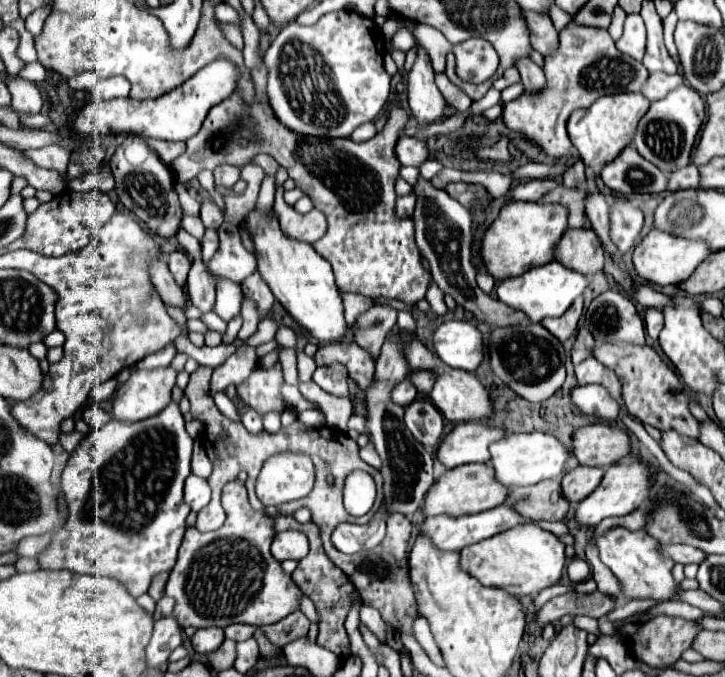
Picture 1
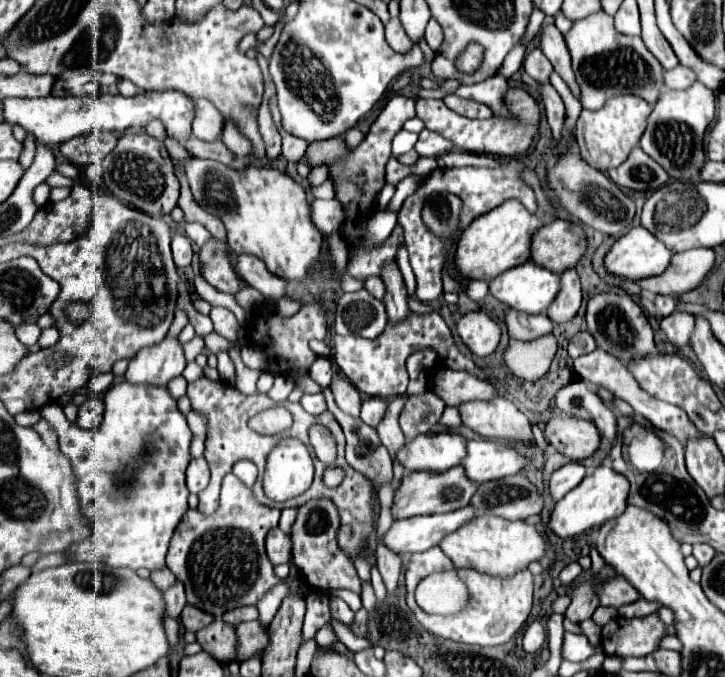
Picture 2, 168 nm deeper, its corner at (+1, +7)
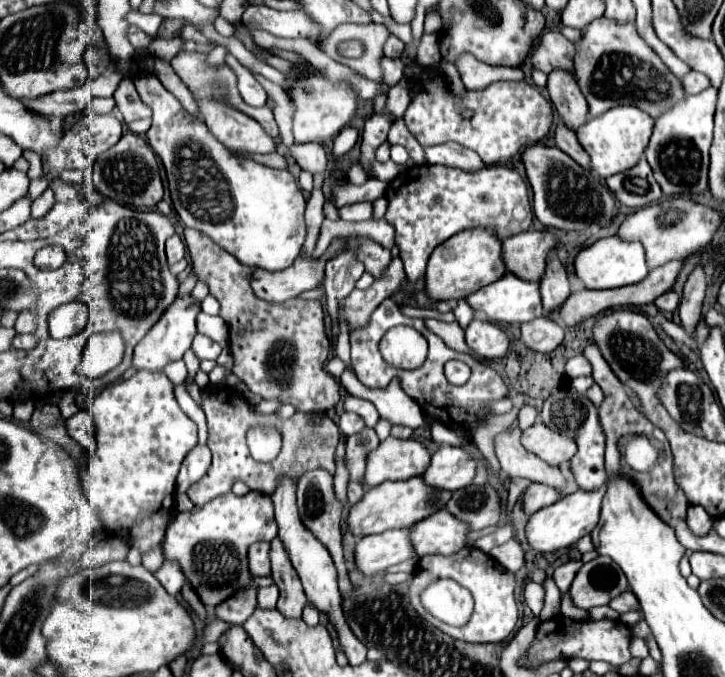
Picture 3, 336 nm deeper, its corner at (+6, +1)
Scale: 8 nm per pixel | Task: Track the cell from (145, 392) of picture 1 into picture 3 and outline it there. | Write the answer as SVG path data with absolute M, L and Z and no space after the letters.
M191 297L175 299L173 305L167 309L167 313L163 313L163 317L151 327L151 331L135 347L131 367L137 371L141 371L141 369L163 371L163 367L169 365L171 361L183 359L185 351L191 347L191 341L195 335L195 317L199 311L201 311L201 307Z

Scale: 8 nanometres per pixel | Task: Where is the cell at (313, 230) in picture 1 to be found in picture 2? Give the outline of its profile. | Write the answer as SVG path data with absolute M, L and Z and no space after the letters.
M316 199L312 203L312 221L322 233L336 233L344 225L346 213L340 201L322 201Z

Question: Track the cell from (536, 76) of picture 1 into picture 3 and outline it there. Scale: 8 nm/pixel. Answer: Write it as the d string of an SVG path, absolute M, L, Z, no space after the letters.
M557 123L555 133L553 133L553 141L555 141L555 145L557 145L563 153L567 153L573 161L577 161L579 165L583 165L585 169L589 167L589 157L587 157L587 153L585 153L583 147L579 145L575 131L567 129L567 125Z

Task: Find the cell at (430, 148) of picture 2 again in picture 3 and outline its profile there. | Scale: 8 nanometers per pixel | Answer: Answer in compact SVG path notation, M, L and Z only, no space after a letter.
M443 143L443 145L435 145L435 147L425 147L425 159L427 163L437 163L437 165L449 165L449 167L459 167L459 169L467 169L467 171L475 171L475 169L483 169L485 163L481 161L481 157L459 145L459 143Z

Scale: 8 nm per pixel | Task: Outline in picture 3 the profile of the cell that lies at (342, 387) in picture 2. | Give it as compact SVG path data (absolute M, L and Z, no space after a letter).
M343 411L341 413L341 417L339 417L339 429L341 429L341 433L343 435L355 435L355 433L359 433L361 429L365 427L365 423L363 423L363 419L359 417L359 415L355 415L355 413L349 413L349 411Z

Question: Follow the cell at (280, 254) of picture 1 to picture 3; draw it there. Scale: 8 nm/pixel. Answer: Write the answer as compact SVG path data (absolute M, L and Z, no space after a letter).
M143 73L141 77L135 77L135 87L141 101L153 109L153 125L147 131L147 141L165 165L173 209L177 211L181 221L187 227L207 233L219 247L227 249L243 265L261 267L265 271L287 269L299 257L299 251L307 237L303 219L305 197L295 177L287 169L271 169L255 161L239 159L209 133L203 121L185 113L179 101L161 85L155 75Z

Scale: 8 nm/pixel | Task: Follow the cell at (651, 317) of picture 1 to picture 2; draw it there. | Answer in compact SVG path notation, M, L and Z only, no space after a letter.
M656 295L654 303L656 303L658 313L662 313L662 315L670 315L678 307L678 299L676 297L666 297L666 295Z

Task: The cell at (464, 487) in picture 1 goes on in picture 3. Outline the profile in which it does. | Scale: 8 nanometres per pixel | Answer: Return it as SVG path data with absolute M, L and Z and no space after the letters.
M411 477L407 481L387 481L383 485L367 489L363 499L349 509L345 523L355 537L383 533L387 529L397 529L397 527L411 527L427 519L431 513L437 513L437 509L443 509L449 499L451 499L451 491L435 489L427 485L421 477Z

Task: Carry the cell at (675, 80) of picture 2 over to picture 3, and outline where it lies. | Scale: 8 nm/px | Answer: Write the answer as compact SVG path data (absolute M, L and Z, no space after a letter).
M691 71L691 73L687 73L687 77L681 79L681 85L687 95L695 95L695 93L701 93L703 89L709 87L709 79L703 73Z

